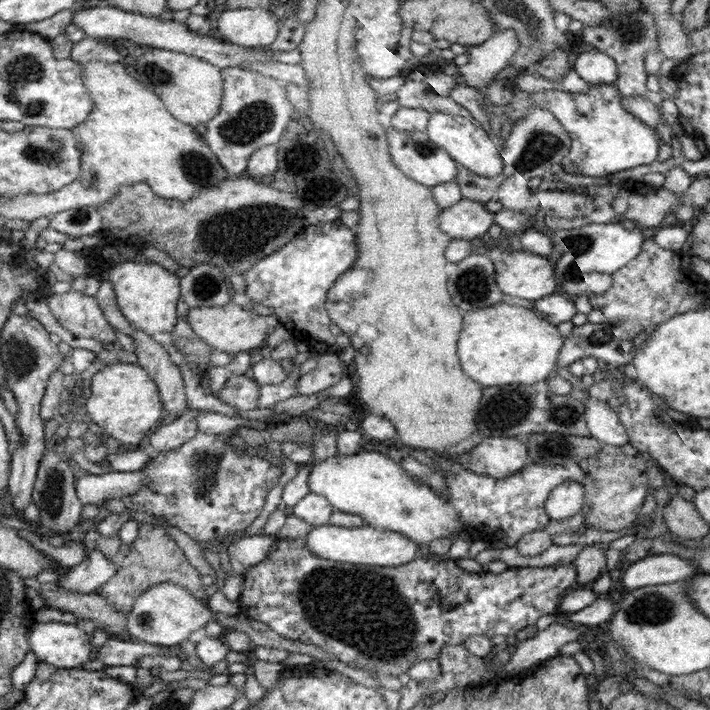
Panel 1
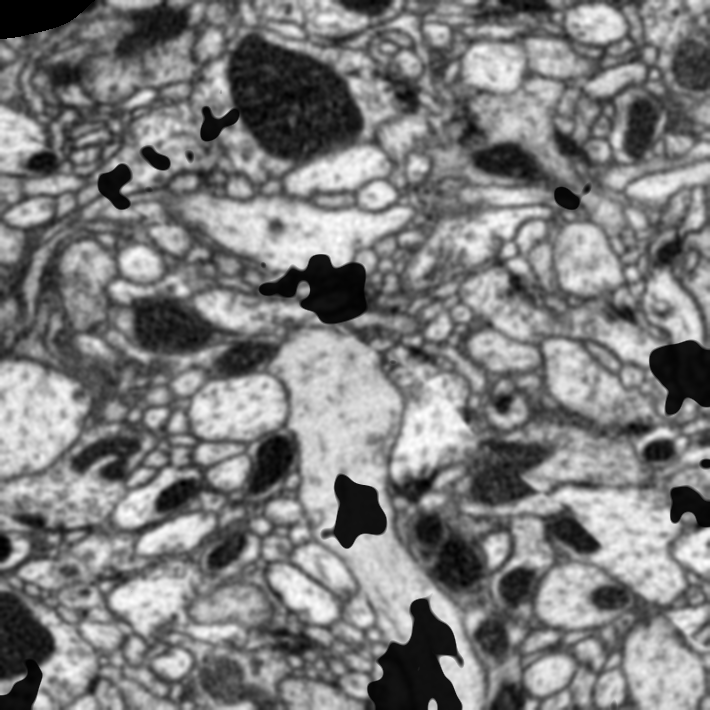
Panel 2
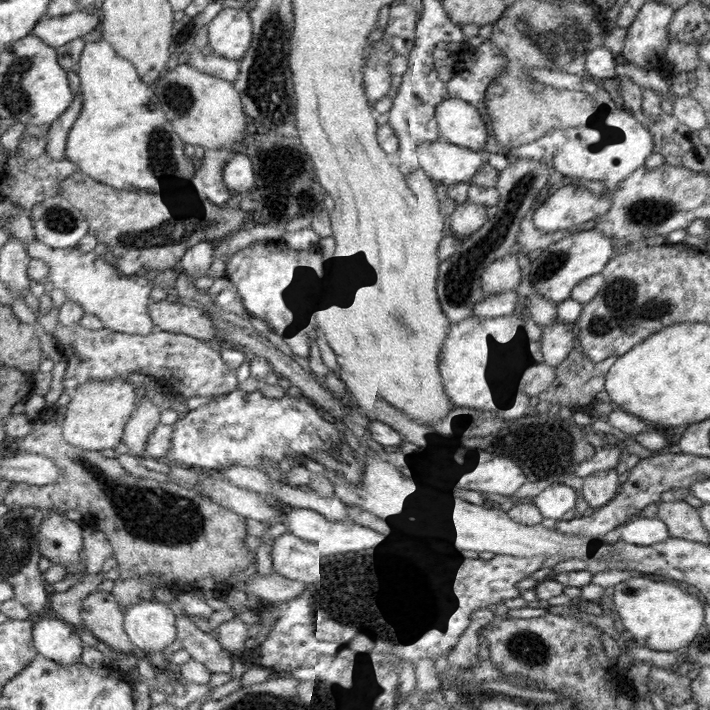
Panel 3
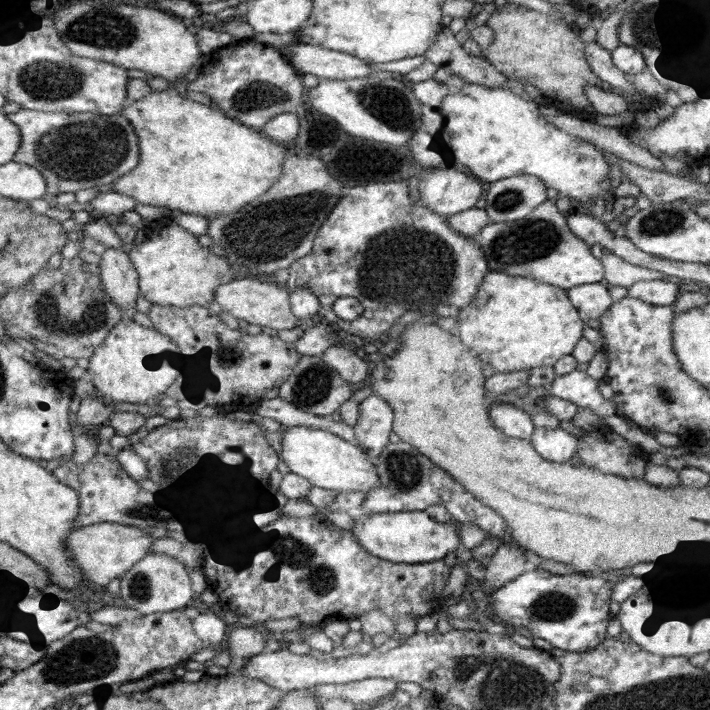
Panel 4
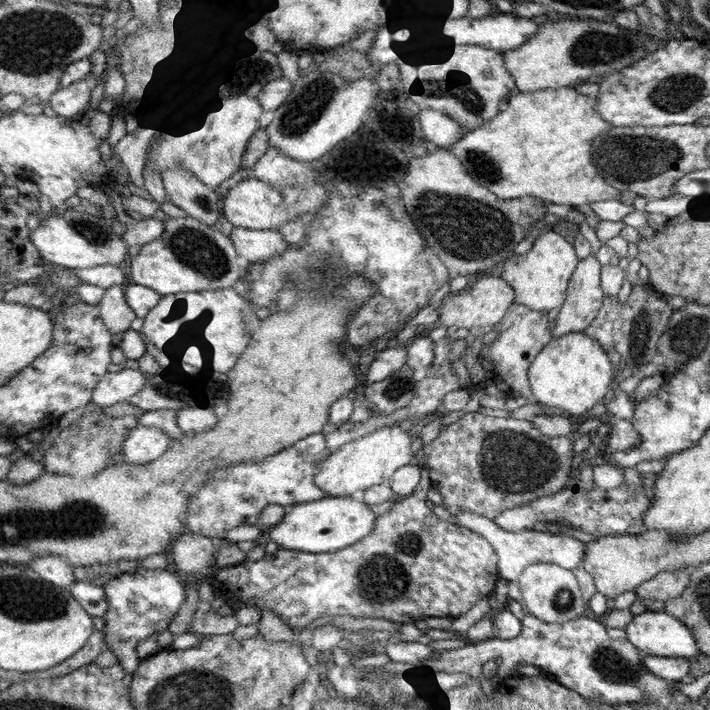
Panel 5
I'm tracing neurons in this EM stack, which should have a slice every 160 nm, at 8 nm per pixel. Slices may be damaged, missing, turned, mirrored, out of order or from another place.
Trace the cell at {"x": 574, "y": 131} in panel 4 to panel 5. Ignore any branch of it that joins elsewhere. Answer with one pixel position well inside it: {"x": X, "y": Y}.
{"x": 247, "y": 72}

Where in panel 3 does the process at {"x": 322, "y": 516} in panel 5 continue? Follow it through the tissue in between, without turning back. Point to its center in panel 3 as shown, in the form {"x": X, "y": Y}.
{"x": 304, "y": 562}

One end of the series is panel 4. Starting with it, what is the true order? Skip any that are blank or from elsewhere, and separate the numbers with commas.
4, 5, 1, 2, 3

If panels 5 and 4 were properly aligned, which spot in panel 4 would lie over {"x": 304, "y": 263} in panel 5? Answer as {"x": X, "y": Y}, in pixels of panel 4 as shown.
{"x": 407, "y": 250}

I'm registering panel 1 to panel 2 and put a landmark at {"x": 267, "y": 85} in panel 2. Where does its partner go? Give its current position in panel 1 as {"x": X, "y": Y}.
{"x": 386, "y": 631}

